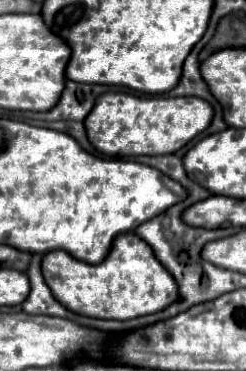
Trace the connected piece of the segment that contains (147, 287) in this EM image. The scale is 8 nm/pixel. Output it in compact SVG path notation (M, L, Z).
M135 233L119 235L111 253L99 265L79 261L67 251L51 251L43 259L43 277L61 305L73 313L97 319L135 319L163 311L179 299L179 287L173 275Z

